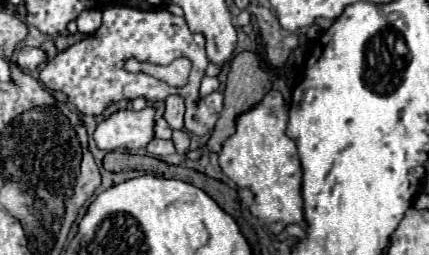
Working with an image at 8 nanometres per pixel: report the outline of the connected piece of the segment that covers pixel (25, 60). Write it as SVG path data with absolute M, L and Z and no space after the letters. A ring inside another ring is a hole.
M22 47L22 51L18 53L18 65L22 69L36 69L40 63L46 61L46 51L40 47Z

